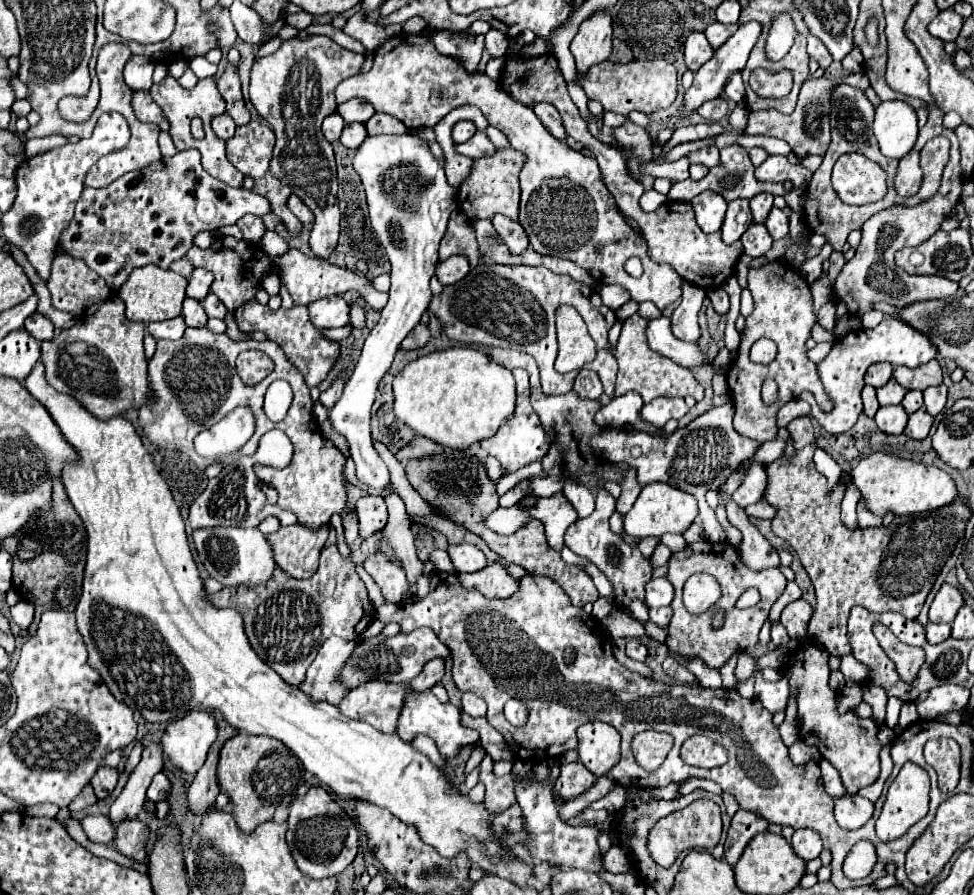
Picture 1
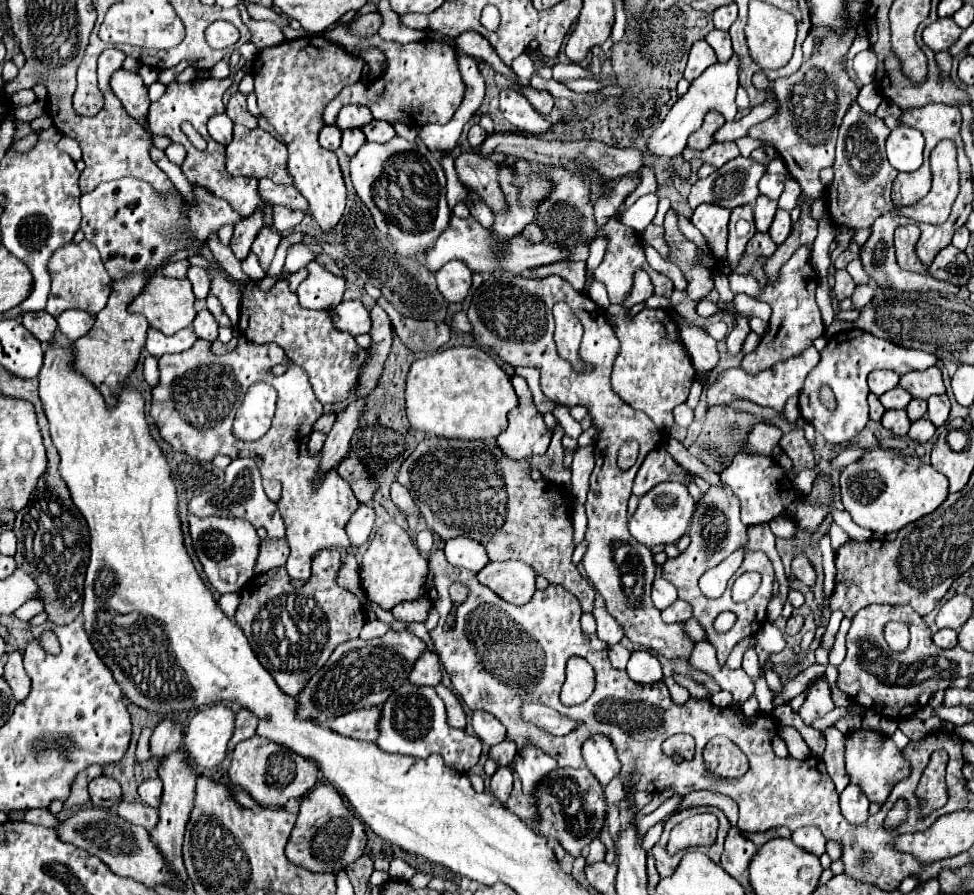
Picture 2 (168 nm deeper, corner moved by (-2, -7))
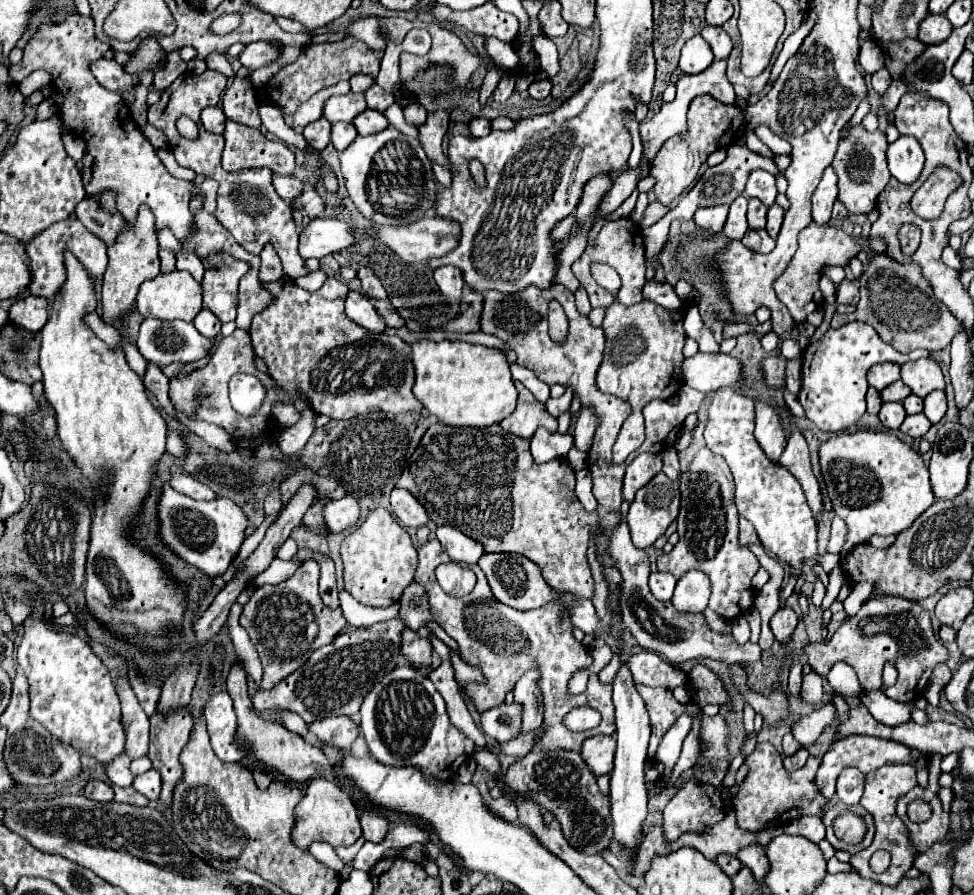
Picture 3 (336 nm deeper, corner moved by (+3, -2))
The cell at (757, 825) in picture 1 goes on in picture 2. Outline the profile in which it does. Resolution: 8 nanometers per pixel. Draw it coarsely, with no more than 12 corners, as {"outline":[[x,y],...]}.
{"outline":[[731,828],[721,854],[721,868],[739,878],[757,848]]}

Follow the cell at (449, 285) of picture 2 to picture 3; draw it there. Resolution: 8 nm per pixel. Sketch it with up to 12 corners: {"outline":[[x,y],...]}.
{"outline":[[444,265],[434,271],[442,295],[460,299],[464,275]]}

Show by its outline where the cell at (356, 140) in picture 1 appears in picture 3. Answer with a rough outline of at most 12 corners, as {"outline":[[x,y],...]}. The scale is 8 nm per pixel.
{"outline":[[352,123],[332,125],[332,145],[344,151],[358,131]]}

